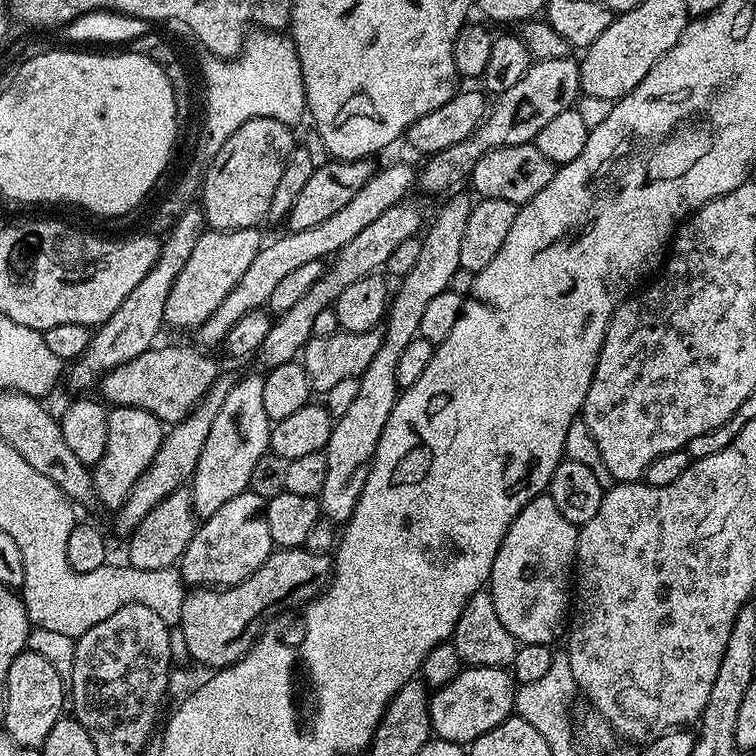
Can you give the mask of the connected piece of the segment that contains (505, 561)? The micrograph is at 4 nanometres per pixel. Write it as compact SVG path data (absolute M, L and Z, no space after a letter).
M547 494L535 496L506 530L506 538L502 538L502 546L498 546L498 554L494 558L490 591L494 610L498 610L498 619L520 644L551 645L552 639L560 631L560 635L565 631L566 617L570 612L570 589L574 584L577 535L577 525L565 518L562 510L554 506L554 498Z

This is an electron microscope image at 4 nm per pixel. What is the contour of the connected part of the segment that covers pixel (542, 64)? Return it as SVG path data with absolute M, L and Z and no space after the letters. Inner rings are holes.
M575 59L535 61L526 74L522 74L522 78L510 86L510 90L499 93L497 100L500 101L491 105L483 124L473 136L458 142L458 146L450 146L450 150L435 152L423 161L424 169L418 172L418 188L424 192L443 194L459 189L456 187L471 177L478 158L502 146L533 143L538 130L543 130L557 114L573 107L580 95L580 65Z

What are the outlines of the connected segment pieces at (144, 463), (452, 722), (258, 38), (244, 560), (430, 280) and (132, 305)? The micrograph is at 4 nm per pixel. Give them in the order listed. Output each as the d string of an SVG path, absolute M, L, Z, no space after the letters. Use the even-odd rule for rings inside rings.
M113 407L108 414L108 441L106 442L106 450L102 454L102 458L91 469L92 489L96 491L96 500L99 503L104 503L109 510L121 508L130 494L134 482L138 482L138 478L142 478L144 471L154 462L154 458L162 446L165 435L165 425L161 424L160 419L154 414L150 414L141 408Z
M465 667L458 678L454 678L454 682L431 693L428 705L433 733L452 744L472 745L478 738L482 738L482 734L486 734L486 730L494 730L494 726L506 722L513 715L517 687L511 671L503 668Z
M252 30L245 35L244 46L239 56L221 58L209 55L204 64L204 104L208 107L208 117L204 120L204 136L200 140L200 152L205 158L211 158L226 146L226 138L238 130L247 120L253 118L274 118L289 126L296 126L306 116L304 99L304 79L302 62L298 62L296 47L291 35L280 30Z
M247 491L230 498L222 510L207 517L190 538L178 571L185 585L192 588L229 588L254 574L274 551L270 526L266 526L265 500Z
M452 194L445 199L449 200L441 206L436 221L427 225L422 236L422 251L418 263L414 270L410 270L410 274L402 277L399 281L400 289L397 292L395 289L391 297L386 319L382 324L382 346L371 353L366 370L358 377L358 395L346 414L335 417L330 442L324 447L326 482L318 499L323 519L331 520L337 526L348 521L354 514L354 506L358 506L372 455L376 453L382 430L386 430L386 418L390 418L390 410L394 410L396 405L397 395L401 391L400 384L396 381L398 358L402 355L402 350L406 350L406 346L410 346L410 342L419 336L426 305L432 299L438 298L438 294L449 291L453 287L452 279L456 272L461 271L458 253L462 251L462 237L466 235L466 222L470 218L473 201L456 195L460 194Z
M193 206L187 208L178 218L178 222L163 237L158 254L158 262L130 290L126 302L110 314L110 318L104 324L95 329L90 346L80 356L80 359L71 361L70 367L66 372L66 384L76 391L76 394L84 394L87 388L95 389L100 383L103 373L109 372L114 366L122 366L122 362L130 362L138 358L138 354L148 351L157 343L156 335L159 334L160 328L165 327L164 311L166 310L166 298L170 298L170 290L174 286L174 278L178 278L178 273L186 262L190 262L190 253L194 250L194 242L206 231L206 221L203 211L199 207Z

